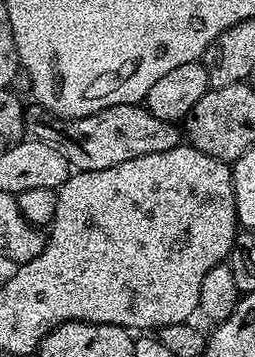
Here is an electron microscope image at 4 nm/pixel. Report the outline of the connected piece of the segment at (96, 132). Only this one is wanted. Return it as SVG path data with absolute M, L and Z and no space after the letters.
M122 103L80 119L67 119L44 107L31 105L26 108L23 125L30 138L53 145L57 153L71 162L75 171L109 169L109 165L121 165L121 161L133 161L133 157L145 153L165 153L165 149L173 149L181 143L179 123L161 121L161 117L153 117L146 106L137 103Z

